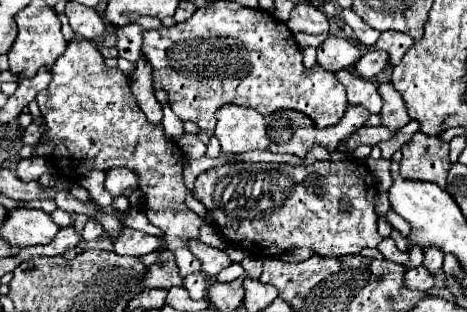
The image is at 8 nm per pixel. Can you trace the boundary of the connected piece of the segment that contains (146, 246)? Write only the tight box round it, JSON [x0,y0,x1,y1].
[112,227,160,255]

